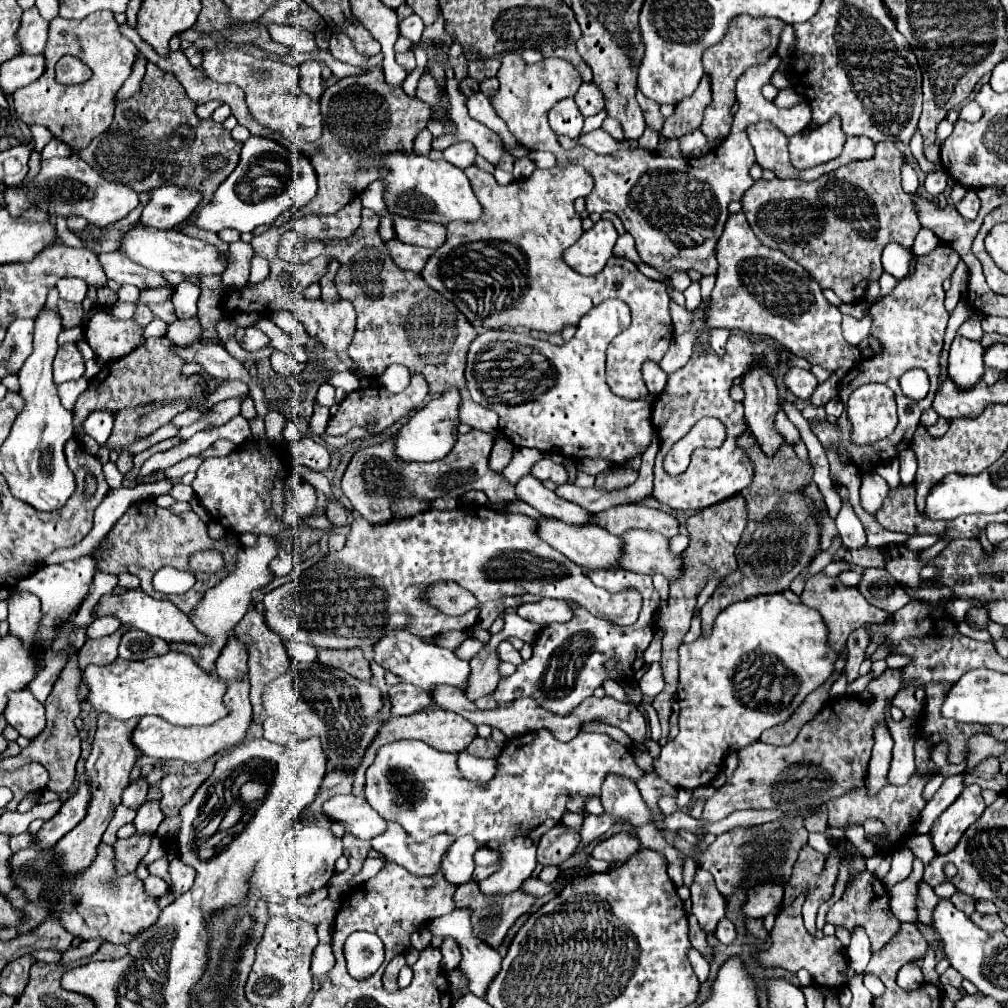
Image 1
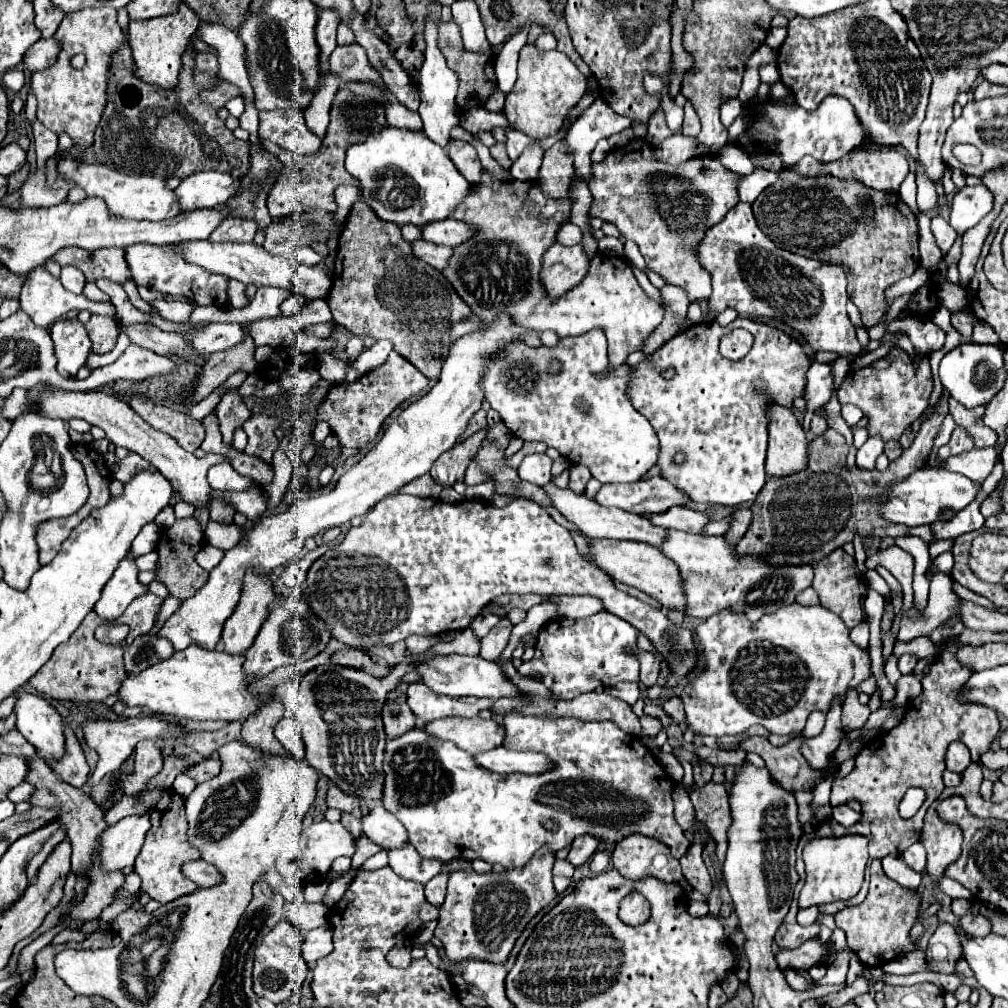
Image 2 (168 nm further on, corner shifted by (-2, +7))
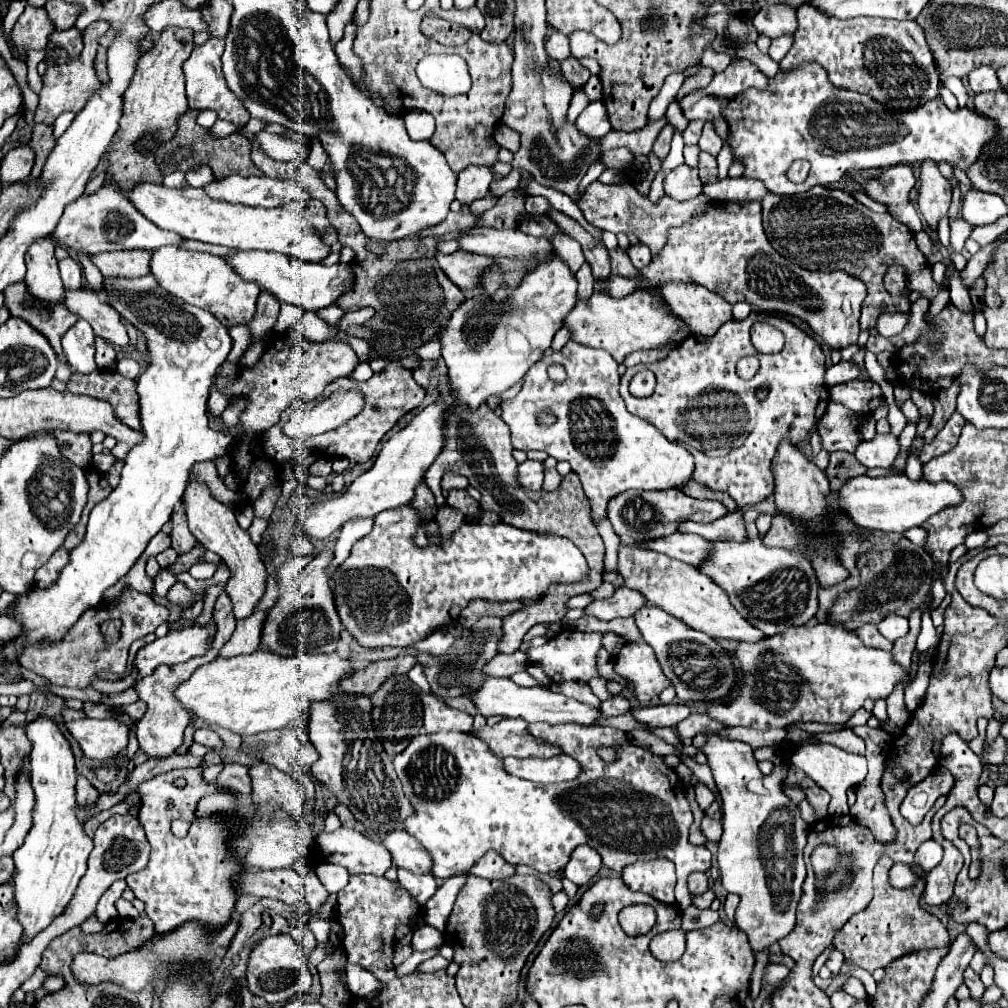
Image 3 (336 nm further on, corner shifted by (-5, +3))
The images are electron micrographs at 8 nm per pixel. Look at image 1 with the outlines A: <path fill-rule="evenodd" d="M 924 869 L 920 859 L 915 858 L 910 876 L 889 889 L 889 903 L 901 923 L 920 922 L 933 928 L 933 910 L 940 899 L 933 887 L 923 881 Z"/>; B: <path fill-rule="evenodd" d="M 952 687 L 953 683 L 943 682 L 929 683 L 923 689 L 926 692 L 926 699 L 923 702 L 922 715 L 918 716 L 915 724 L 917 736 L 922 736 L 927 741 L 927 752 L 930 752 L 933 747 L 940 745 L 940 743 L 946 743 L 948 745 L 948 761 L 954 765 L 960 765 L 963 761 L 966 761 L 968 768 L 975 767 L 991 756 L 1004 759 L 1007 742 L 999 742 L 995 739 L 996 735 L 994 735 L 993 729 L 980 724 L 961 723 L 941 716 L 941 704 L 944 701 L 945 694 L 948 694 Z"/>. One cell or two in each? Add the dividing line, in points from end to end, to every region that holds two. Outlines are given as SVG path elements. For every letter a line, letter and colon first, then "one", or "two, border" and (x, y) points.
A: two, border (922, 880), (916, 888), (915, 901), (917, 919), (919, 921)
B: two, border (992, 733), (976, 733), (968, 742), (965, 760)

